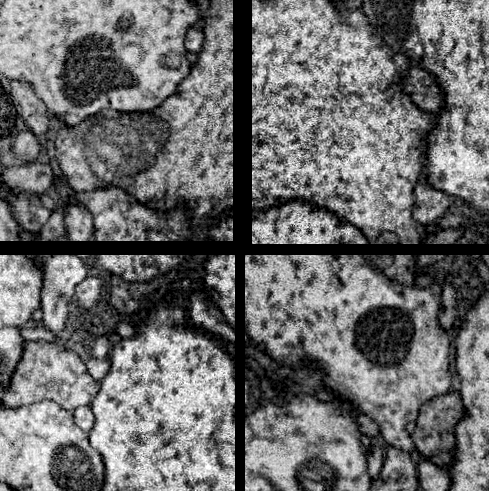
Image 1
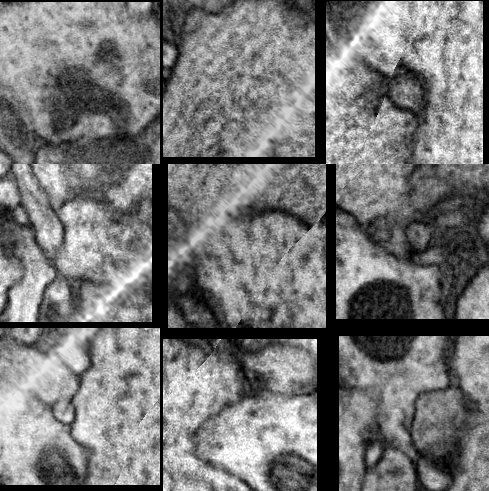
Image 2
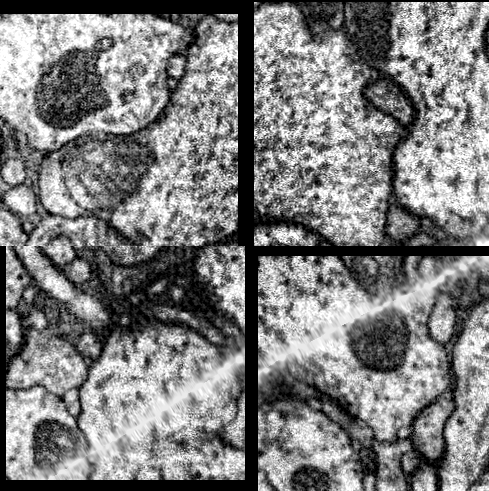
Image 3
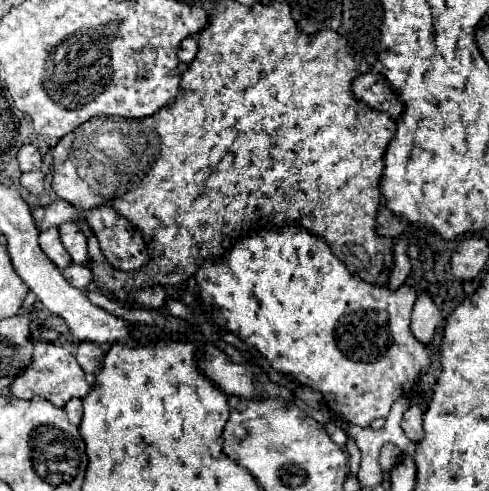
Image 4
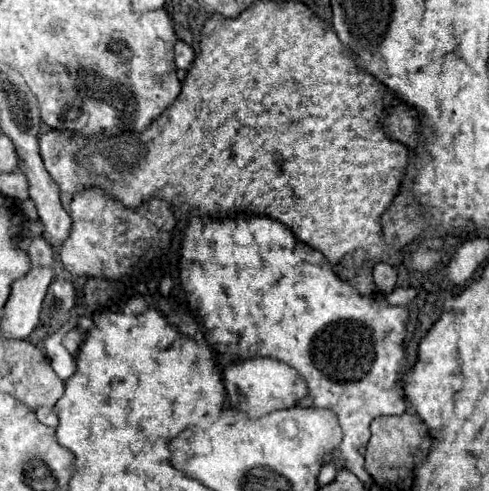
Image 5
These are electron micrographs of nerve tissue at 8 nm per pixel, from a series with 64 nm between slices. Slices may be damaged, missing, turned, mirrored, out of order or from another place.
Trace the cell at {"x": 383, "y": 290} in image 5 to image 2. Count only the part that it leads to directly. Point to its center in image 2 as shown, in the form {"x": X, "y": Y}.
{"x": 420, "y": 234}

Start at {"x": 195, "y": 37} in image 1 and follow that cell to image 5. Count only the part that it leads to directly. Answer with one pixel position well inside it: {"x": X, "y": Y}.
{"x": 183, "y": 53}

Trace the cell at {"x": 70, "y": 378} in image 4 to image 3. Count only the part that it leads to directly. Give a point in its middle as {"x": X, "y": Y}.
{"x": 46, "y": 360}

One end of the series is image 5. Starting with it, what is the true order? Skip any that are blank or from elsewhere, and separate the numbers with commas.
5, 2, 1, 3, 4

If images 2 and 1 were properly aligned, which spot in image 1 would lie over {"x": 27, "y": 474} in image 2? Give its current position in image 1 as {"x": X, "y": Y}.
{"x": 47, "y": 482}

